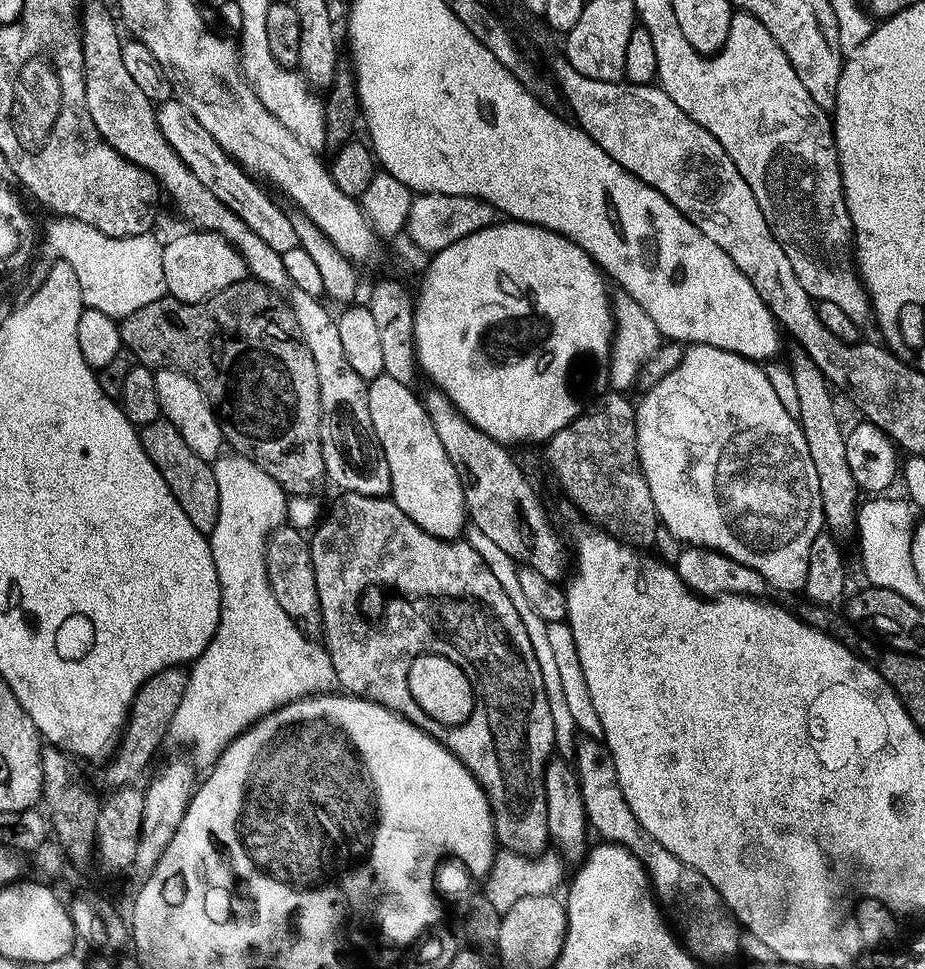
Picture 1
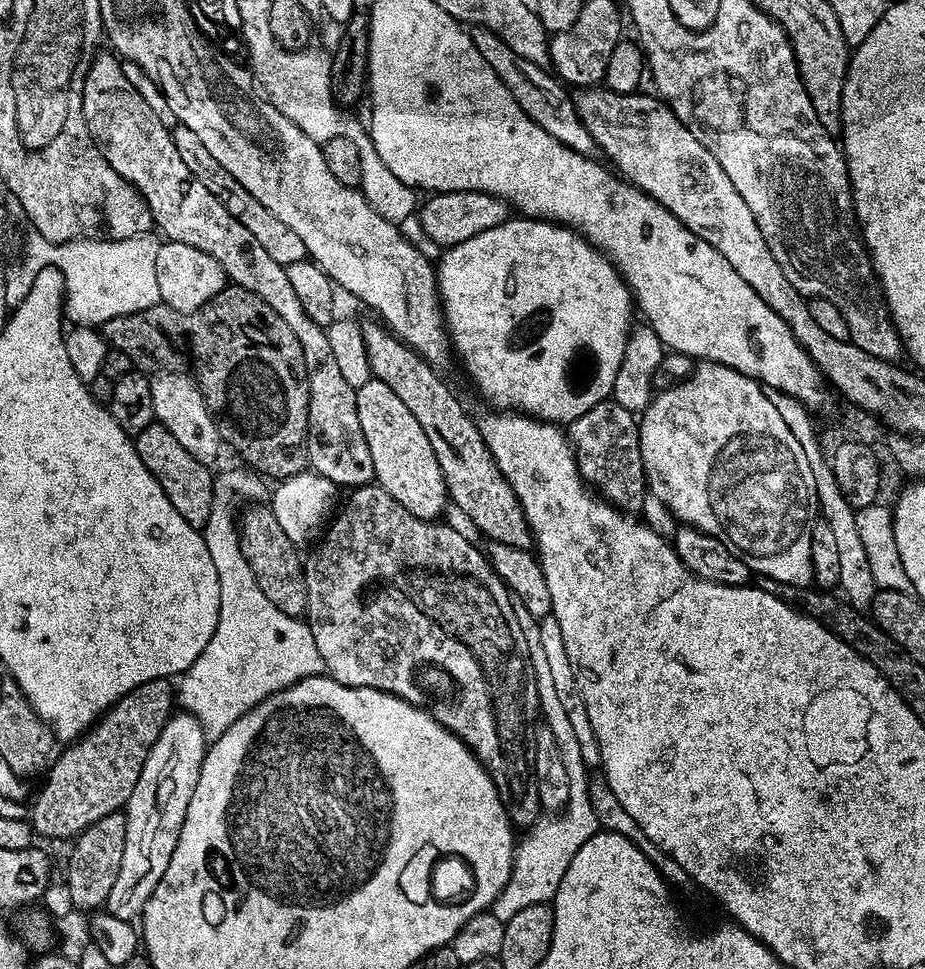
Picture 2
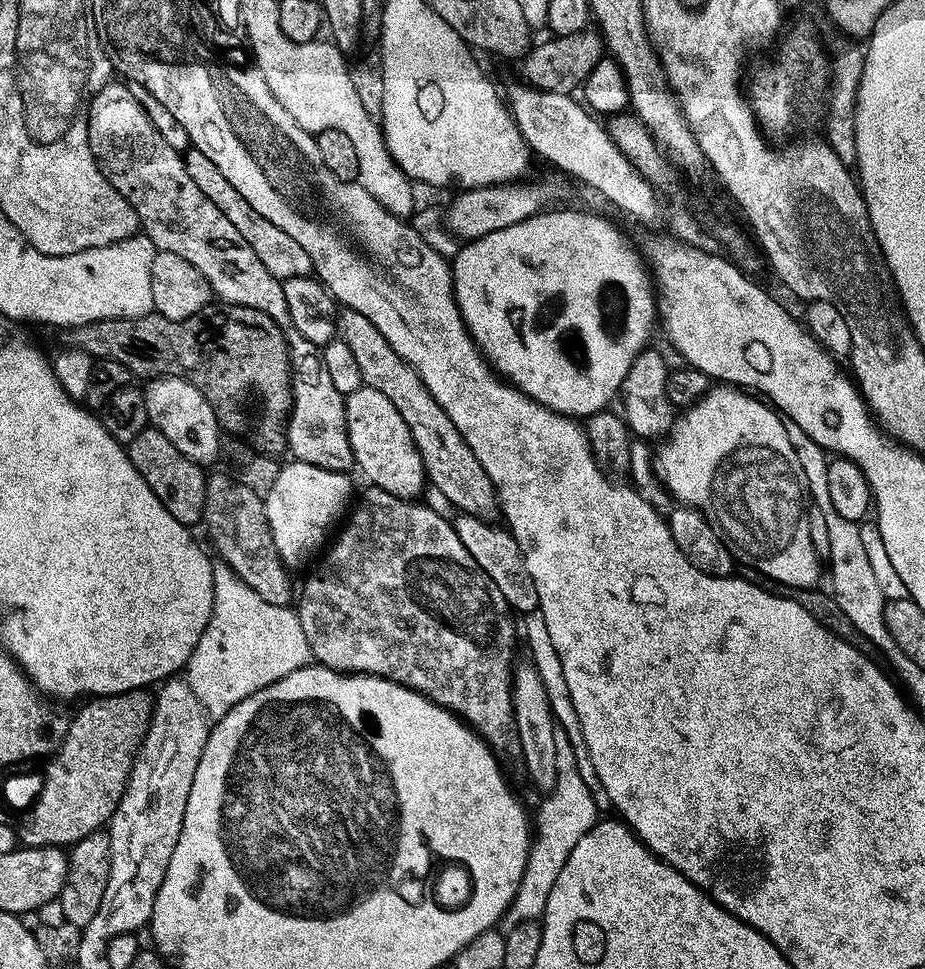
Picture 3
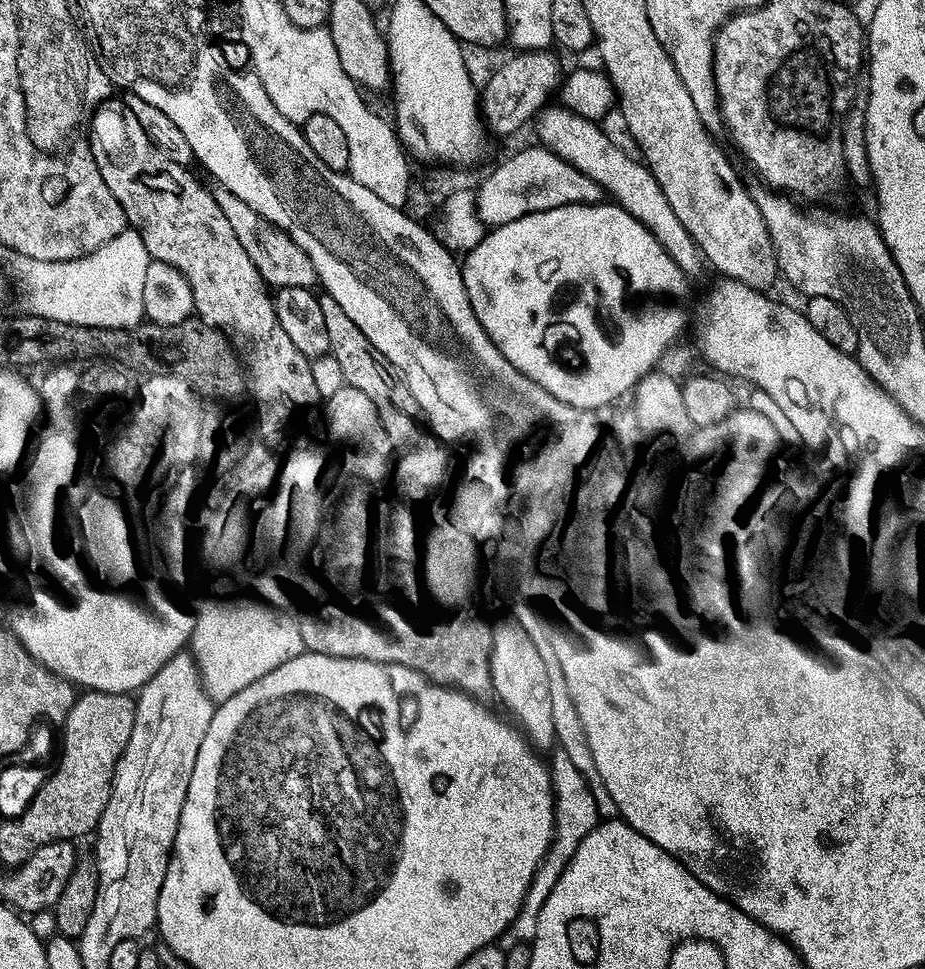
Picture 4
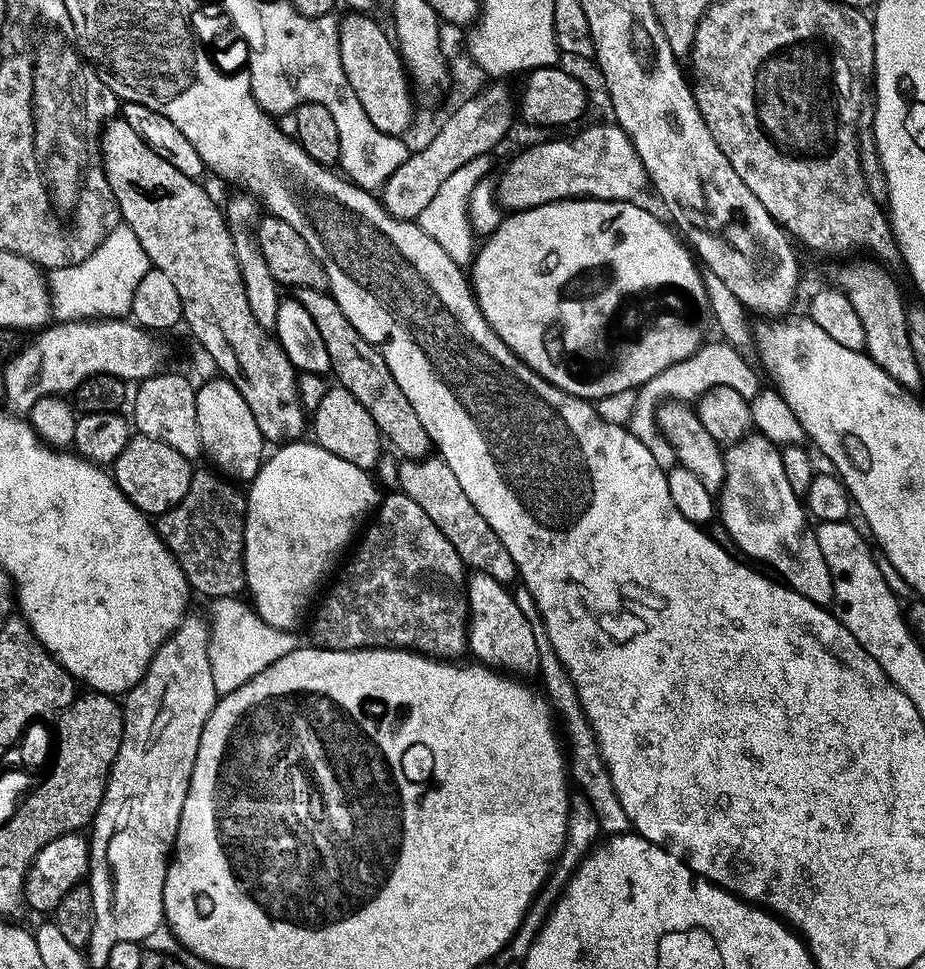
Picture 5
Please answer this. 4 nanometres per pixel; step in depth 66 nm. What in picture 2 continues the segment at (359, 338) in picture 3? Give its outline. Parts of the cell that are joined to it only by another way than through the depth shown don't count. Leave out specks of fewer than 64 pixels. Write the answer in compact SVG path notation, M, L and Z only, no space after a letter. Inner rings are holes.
M369 327L363 335L371 375L388 384L400 396L428 436L445 478L449 501L473 519L474 526L487 541L529 549L534 541L528 519L517 496L496 467L477 421L466 415L461 402L435 373L435 367L402 340L383 329Z

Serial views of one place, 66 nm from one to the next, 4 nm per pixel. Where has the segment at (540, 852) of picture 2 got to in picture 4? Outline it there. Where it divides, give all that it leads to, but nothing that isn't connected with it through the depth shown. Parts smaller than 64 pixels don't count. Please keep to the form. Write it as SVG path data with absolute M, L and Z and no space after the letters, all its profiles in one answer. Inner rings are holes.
M558 746L551 751L550 755L552 756L548 758L549 776L551 778L553 804L555 806L553 840L543 858L543 862L541 862L534 874L534 878L531 880L531 886L524 895L523 904L518 910L518 914L512 919L510 926L499 938L499 947L505 950L516 947L519 944L527 945L534 939L538 916L540 910L542 910L542 906L544 906L544 902L546 902L548 895L552 892L552 888L558 882L558 878L560 878L568 862L574 856L578 844L582 842L584 836L600 821L596 808L596 800L594 800L594 796L592 796L586 780L575 769L574 762L570 761L566 750L562 750Z

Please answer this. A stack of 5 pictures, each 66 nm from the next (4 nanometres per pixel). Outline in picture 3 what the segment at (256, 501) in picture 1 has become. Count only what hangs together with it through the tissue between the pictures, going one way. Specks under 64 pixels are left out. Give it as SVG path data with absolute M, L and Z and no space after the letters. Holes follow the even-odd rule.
M216 562L212 566L214 577L214 606L212 617L198 638L198 646L194 646L194 654L190 654L186 665L186 679L194 698L200 703L209 717L219 718L242 698L286 678L286 674L294 674L294 670L309 667L313 663L312 651L306 642L306 634L302 634L302 622L291 607L281 606L263 596L249 581L240 579L233 573L227 562Z

